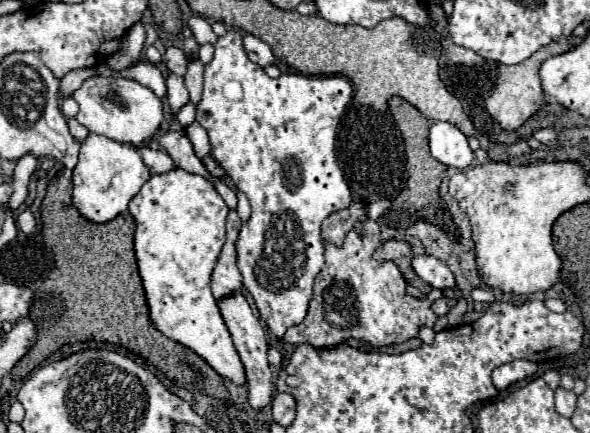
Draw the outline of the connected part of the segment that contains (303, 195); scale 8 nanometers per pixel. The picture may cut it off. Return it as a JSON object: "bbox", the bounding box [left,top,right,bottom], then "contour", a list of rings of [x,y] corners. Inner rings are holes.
{"bbox":[196,30,352,338],"contour":[[[236,30],[226,32],[224,36],[218,38],[218,42],[214,44],[216,52],[210,64],[204,66],[204,94],[202,94],[202,102],[196,108],[196,122],[200,122],[200,126],[208,132],[210,138],[210,146],[212,146],[212,156],[214,160],[226,170],[226,174],[230,176],[230,180],[234,182],[234,186],[238,190],[242,190],[246,194],[246,198],[250,200],[252,206],[252,216],[248,222],[242,224],[238,240],[236,240],[236,252],[238,252],[238,270],[242,274],[242,284],[244,288],[252,294],[256,308],[260,312],[260,318],[268,324],[268,328],[278,336],[284,338],[286,330],[290,326],[300,324],[306,318],[308,312],[308,302],[312,298],[312,284],[316,274],[320,272],[320,268],[324,266],[324,246],[322,246],[322,236],[320,236],[320,224],[334,212],[346,210],[352,204],[350,198],[350,188],[344,180],[344,172],[336,162],[336,130],[340,124],[340,118],[348,106],[348,102],[352,100],[352,84],[350,80],[342,78],[342,76],[326,76],[326,78],[316,78],[316,76],[304,76],[304,74],[282,74],[278,78],[268,78],[264,68],[260,68],[258,64],[250,62],[244,46],[242,46],[242,36]]]}

